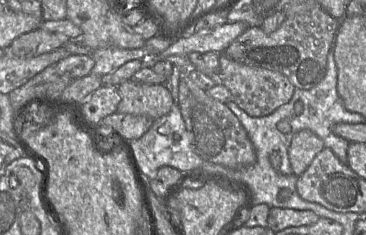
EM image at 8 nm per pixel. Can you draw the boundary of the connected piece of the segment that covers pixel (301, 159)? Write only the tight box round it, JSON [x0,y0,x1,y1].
[288,129,324,177]

